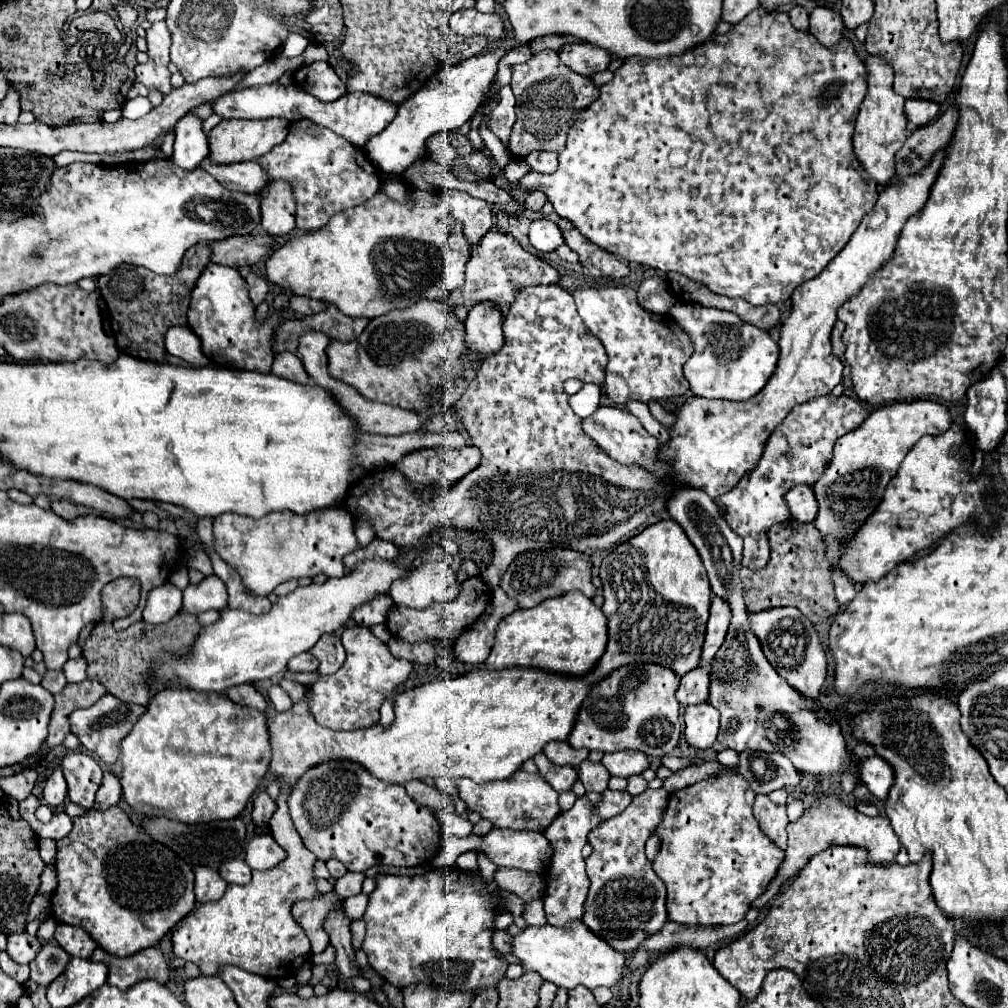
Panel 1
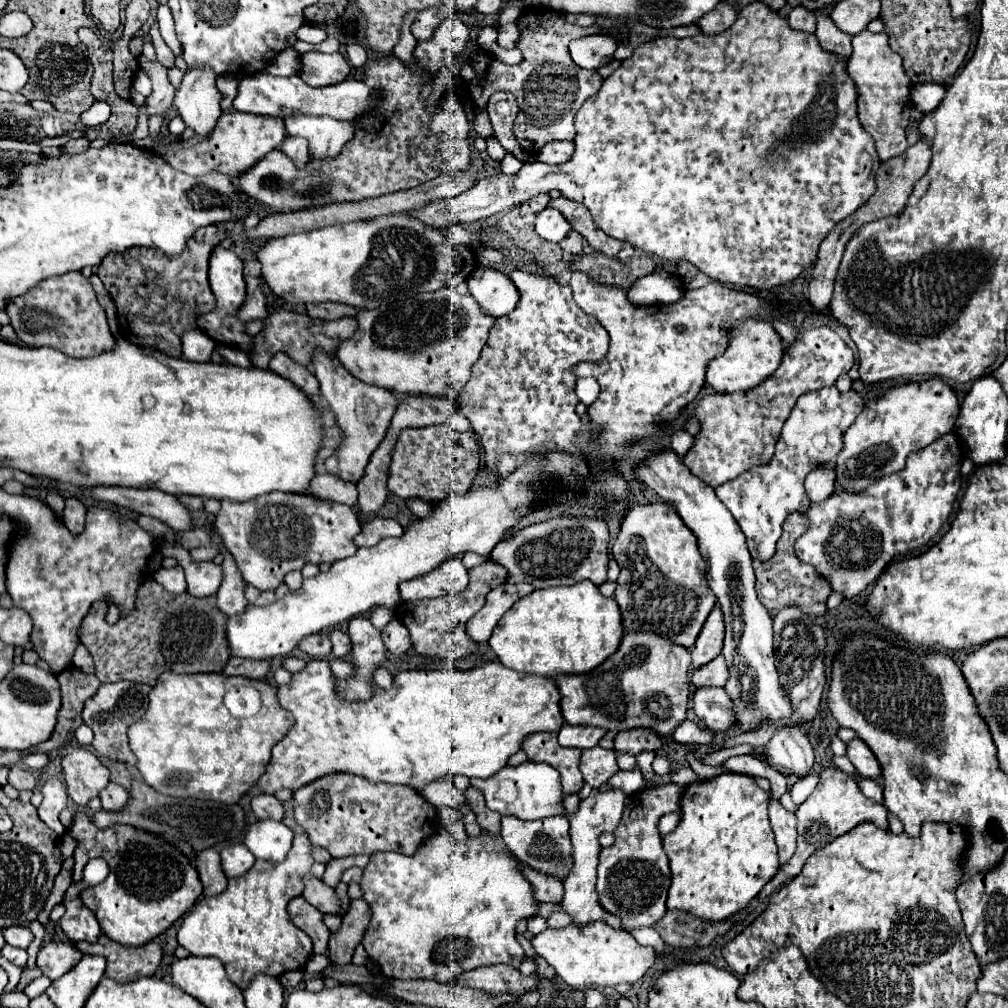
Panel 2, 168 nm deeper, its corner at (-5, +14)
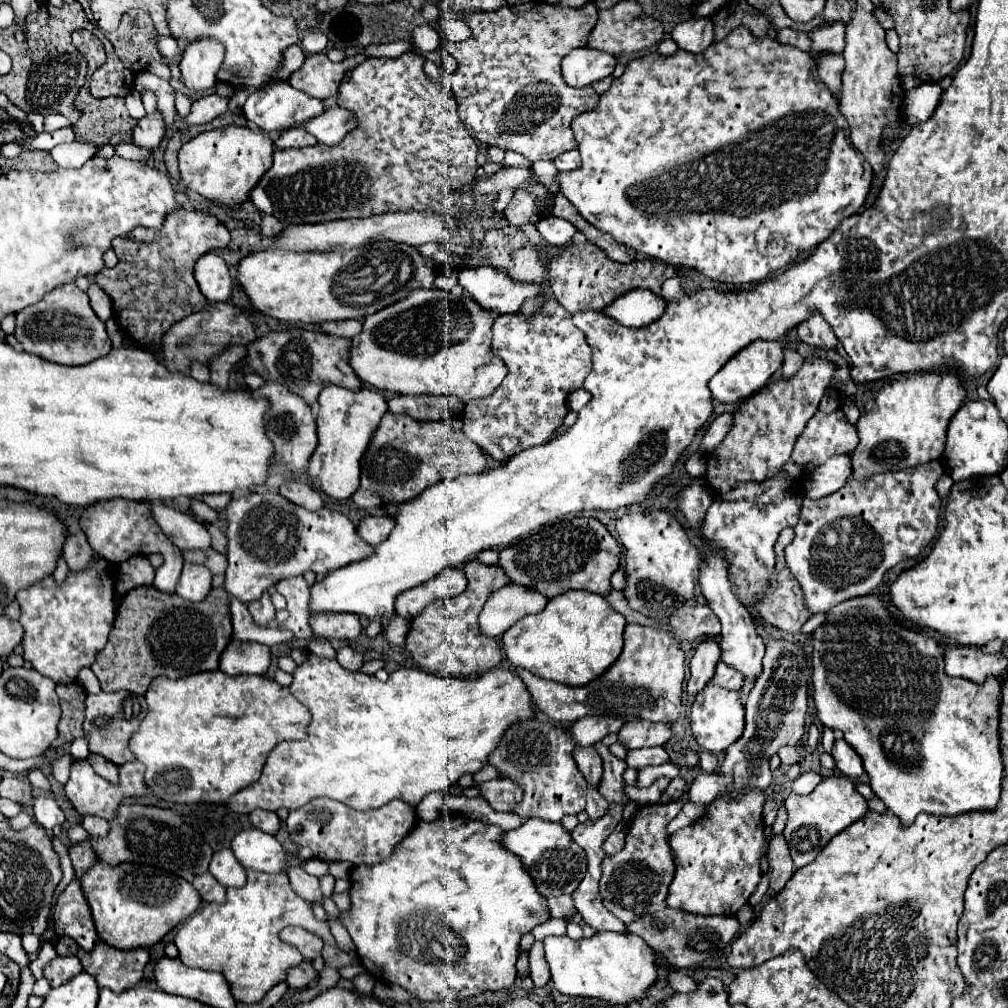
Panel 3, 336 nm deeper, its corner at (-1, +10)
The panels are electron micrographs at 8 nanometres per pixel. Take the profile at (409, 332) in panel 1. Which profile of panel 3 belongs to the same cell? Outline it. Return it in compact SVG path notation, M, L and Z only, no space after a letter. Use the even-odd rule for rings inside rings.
M440 288L414 290L408 298L366 316L364 328L352 338L348 364L354 368L362 384L390 394L444 394L458 396L468 402L474 398L490 396L506 376L506 366L492 354L492 324L494 312L484 310L472 300L456 300L450 292Z

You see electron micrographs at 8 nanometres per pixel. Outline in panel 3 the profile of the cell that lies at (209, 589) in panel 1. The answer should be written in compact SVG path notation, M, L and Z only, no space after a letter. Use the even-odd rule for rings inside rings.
M184 564L176 594L190 602L200 602L212 590L212 572L202 564Z

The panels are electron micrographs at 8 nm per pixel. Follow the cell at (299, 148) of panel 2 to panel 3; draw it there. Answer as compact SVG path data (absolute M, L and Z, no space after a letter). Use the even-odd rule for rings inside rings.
M302 126L288 128L280 134L276 140L276 148L304 148L304 146L314 146L316 138L310 136Z

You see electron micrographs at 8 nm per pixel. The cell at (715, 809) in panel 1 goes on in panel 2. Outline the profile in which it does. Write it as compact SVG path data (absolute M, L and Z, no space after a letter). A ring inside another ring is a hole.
M728 772L712 780L700 780L684 790L682 820L674 832L664 836L664 850L670 858L672 884L666 906L670 910L692 912L704 920L726 920L734 916L764 888L764 884L778 872L778 848L768 820L768 792L756 786L752 776Z

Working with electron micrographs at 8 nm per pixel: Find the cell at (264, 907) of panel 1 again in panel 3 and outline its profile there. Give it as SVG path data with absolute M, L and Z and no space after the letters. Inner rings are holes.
M288 852L288 864L284 872L276 876L266 872L248 870L248 882L242 888L228 888L224 904L202 904L190 918L186 918L174 936L174 944L180 952L180 960L186 966L198 966L206 970L222 972L230 984L232 996L238 1002L260 1002L268 990L278 982L286 980L288 968L304 962L298 948L284 944L280 940L280 930L290 924L298 924L318 936L328 944L336 944L328 924L314 918L312 904L302 900L290 886L288 868L298 866L298 854Z

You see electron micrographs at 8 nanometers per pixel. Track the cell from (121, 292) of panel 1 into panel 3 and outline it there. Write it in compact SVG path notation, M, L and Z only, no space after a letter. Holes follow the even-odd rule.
M188 210L168 214L168 220L160 230L136 228L128 236L114 238L112 248L118 256L118 264L100 270L94 280L112 298L114 316L120 316L126 338L146 348L158 348L156 354L162 356L162 332L166 332L174 322L208 306L208 300L194 278L194 264L202 254L224 248L228 242L230 232L220 220L216 220L216 216ZM142 316L158 316L162 332L150 338L146 332L148 322Z

